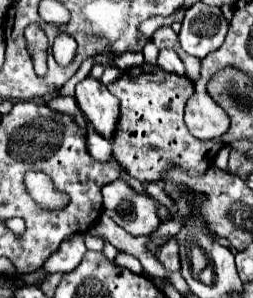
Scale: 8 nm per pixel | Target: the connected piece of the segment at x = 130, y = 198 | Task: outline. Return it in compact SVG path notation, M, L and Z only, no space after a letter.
M122 179L104 185L102 197L106 213L132 235L150 235L160 223L154 203L136 195Z

